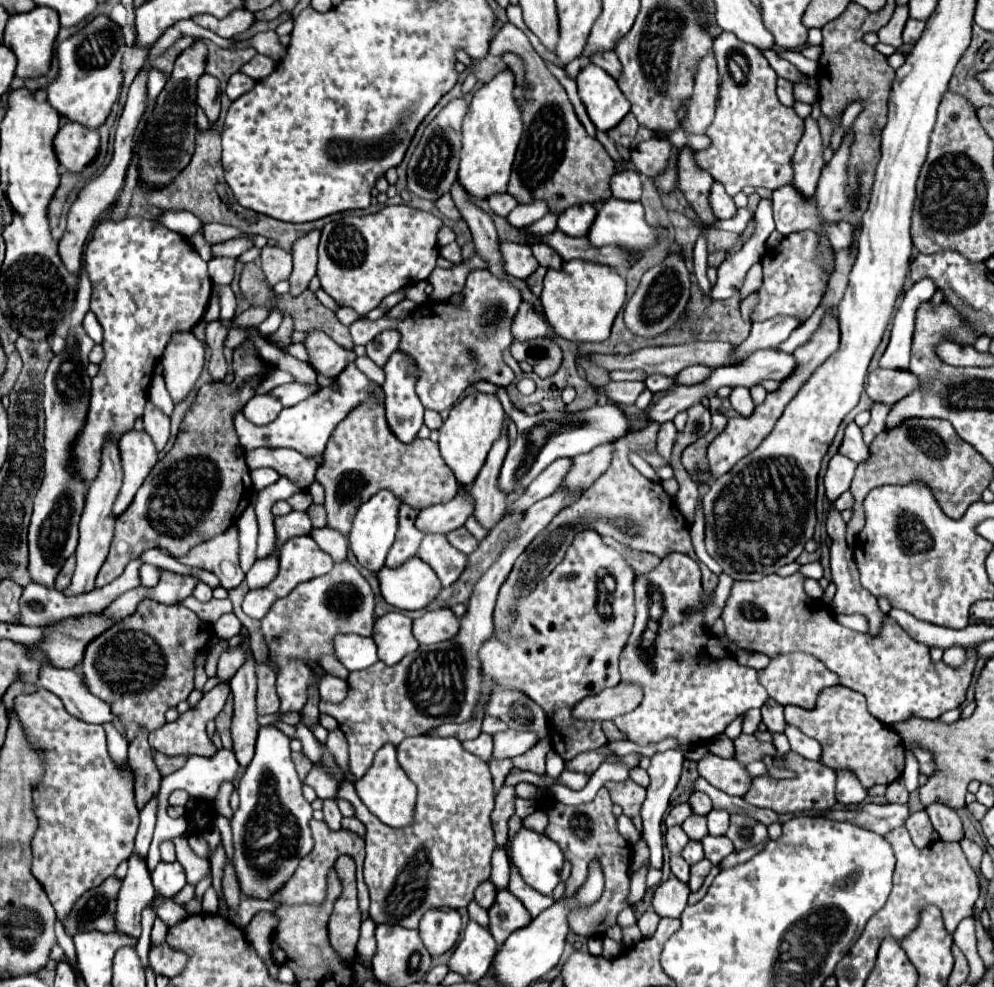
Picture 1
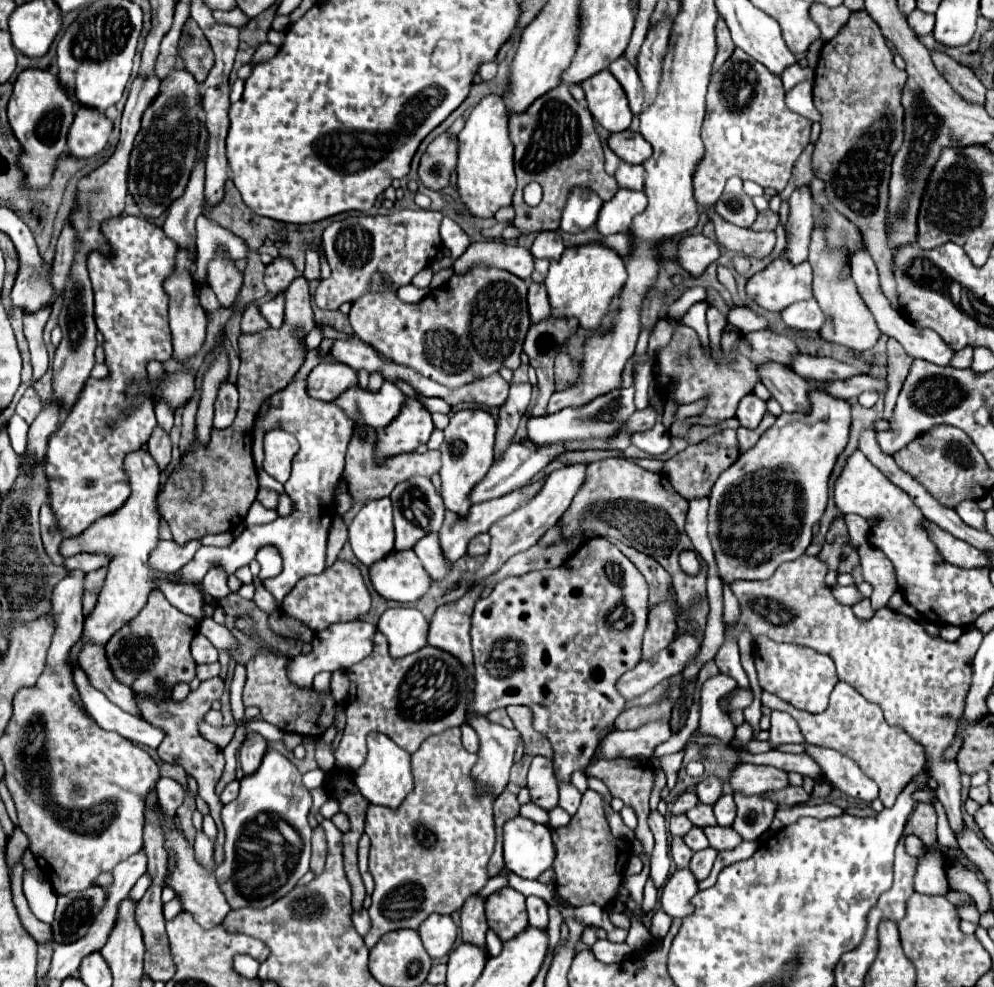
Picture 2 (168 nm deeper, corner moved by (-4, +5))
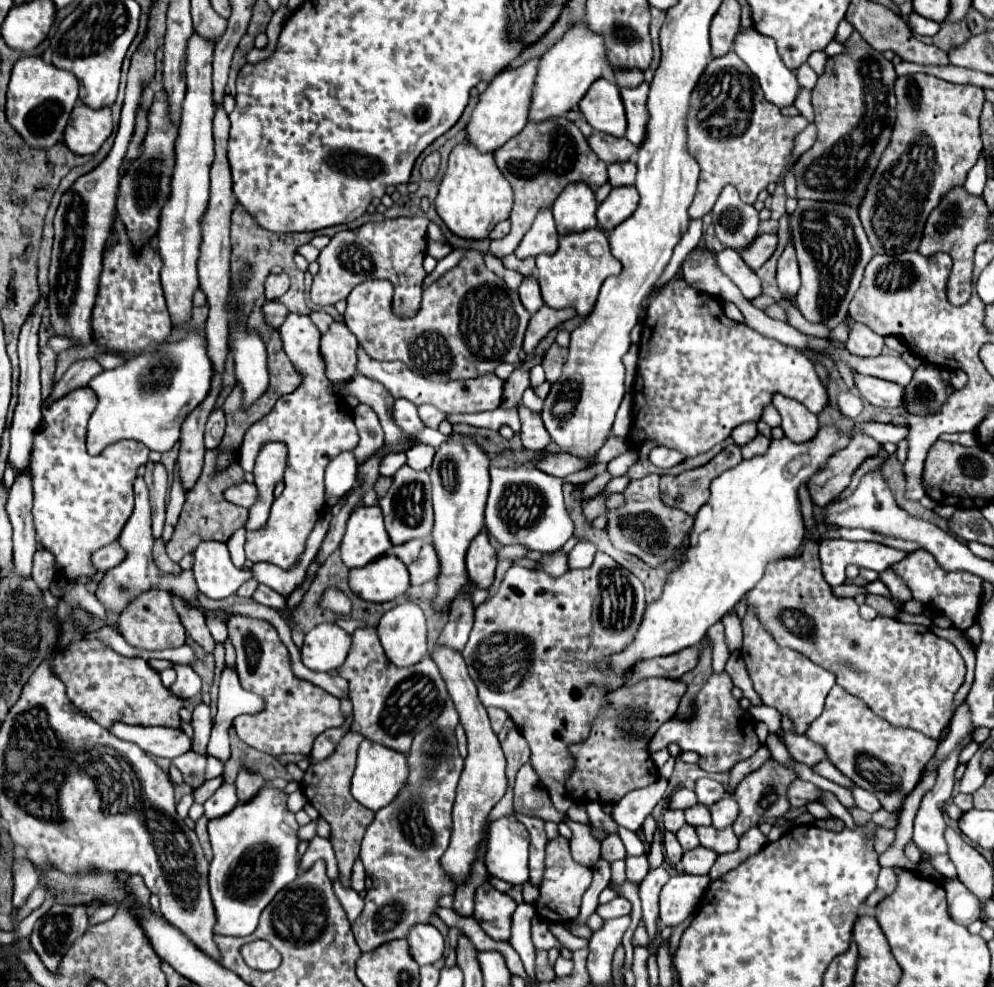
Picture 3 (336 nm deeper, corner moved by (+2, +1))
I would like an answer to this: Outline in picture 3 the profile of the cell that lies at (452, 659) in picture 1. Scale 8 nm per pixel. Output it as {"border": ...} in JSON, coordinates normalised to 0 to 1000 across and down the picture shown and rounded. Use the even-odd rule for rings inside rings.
{"border":[[[373,634],[355,640],[353,663],[339,681],[351,691],[351,705],[355,711],[353,742],[365,744],[367,748],[405,764],[411,764],[415,746],[440,729],[452,707],[450,693],[432,665],[409,677],[395,675],[383,657],[379,638]]]}

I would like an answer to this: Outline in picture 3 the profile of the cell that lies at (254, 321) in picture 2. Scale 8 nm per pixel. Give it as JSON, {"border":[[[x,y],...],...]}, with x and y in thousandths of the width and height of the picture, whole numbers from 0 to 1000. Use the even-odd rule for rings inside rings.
{"border":[[[269,304],[267,308],[265,308],[265,320],[267,320],[267,326],[273,330],[273,332],[281,332],[283,328],[285,328],[285,322],[289,320],[289,312],[285,310],[285,308],[281,308],[281,306],[273,306],[273,304]]]}

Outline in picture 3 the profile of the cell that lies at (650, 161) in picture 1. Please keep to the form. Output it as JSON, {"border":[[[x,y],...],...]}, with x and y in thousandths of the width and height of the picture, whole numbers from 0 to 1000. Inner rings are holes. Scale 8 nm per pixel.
{"border":[[[597,134],[593,140],[595,152],[611,166],[617,164],[631,164],[639,158],[639,146],[635,146],[631,140],[619,140],[607,134]]]}

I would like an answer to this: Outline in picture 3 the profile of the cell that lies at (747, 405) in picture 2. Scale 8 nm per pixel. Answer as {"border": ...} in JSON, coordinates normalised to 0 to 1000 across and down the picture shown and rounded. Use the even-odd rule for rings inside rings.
{"border":[[[747,428],[745,432],[741,432],[737,438],[735,438],[735,444],[739,446],[739,450],[747,450],[747,448],[754,448],[756,444],[760,444],[762,440],[762,430],[760,428]]]}

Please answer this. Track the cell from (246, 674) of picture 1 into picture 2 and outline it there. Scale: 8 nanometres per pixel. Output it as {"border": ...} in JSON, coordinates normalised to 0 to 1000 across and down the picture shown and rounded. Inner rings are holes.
{"border":[[[251,744],[246,748],[246,752],[240,760],[240,770],[242,770],[246,786],[259,782],[259,776],[263,774],[263,768],[267,766],[267,760],[269,760],[269,752],[263,744]]]}

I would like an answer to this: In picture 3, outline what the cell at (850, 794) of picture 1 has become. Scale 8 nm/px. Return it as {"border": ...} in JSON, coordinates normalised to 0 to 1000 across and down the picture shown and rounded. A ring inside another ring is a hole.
{"border":[[[858,796],[854,802],[858,804],[860,815],[862,815],[866,821],[870,821],[870,823],[880,823],[880,821],[886,819],[884,813],[882,813],[882,809],[876,806],[872,800],[868,800],[868,798],[864,798],[864,796]]]}

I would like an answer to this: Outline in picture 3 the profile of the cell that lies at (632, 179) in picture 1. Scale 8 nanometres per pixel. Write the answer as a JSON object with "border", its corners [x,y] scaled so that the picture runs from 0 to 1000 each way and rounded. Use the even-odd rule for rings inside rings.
{"border":[[[639,162],[635,164],[627,164],[627,166],[611,166],[611,174],[613,174],[613,184],[615,188],[637,188],[639,186],[639,178],[641,178],[641,168]]]}

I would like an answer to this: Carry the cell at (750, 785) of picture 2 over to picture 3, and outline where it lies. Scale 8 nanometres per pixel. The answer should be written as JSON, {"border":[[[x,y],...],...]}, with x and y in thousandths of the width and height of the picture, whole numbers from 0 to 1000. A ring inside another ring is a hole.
{"border":[[[800,788],[792,796],[792,811],[796,817],[810,817],[816,811],[824,811],[824,798],[818,796],[816,792],[810,792],[806,788]]]}

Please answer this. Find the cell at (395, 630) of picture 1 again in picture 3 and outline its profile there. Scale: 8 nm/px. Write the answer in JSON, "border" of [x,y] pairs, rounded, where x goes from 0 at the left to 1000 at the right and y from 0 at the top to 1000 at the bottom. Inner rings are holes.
{"border":[[[415,610],[387,620],[379,634],[389,667],[397,675],[413,675],[430,665],[430,636],[424,616]]]}

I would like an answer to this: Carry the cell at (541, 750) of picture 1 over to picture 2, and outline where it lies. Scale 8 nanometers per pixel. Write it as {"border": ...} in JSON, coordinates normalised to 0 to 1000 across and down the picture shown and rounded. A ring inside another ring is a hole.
{"border":[[[538,766],[532,776],[530,798],[534,804],[534,813],[546,821],[554,821],[562,813],[562,796],[556,786],[554,770],[546,766]]]}

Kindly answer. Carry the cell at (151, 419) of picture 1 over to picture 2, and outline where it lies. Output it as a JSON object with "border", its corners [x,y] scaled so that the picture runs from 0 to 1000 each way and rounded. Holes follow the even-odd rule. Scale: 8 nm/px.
{"border":[[[160,432],[156,434],[156,438],[154,438],[154,442],[152,442],[150,450],[148,450],[148,456],[154,462],[154,466],[158,468],[160,476],[164,478],[172,468],[172,446]]]}

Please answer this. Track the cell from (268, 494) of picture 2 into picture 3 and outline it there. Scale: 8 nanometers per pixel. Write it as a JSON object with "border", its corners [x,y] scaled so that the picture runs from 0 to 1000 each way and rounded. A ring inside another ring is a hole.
{"border":[[[244,488],[240,492],[234,492],[230,496],[226,496],[226,505],[234,511],[240,511],[240,513],[246,513],[246,515],[253,515],[257,509],[259,509],[259,492],[257,490],[251,490],[251,488]]]}

